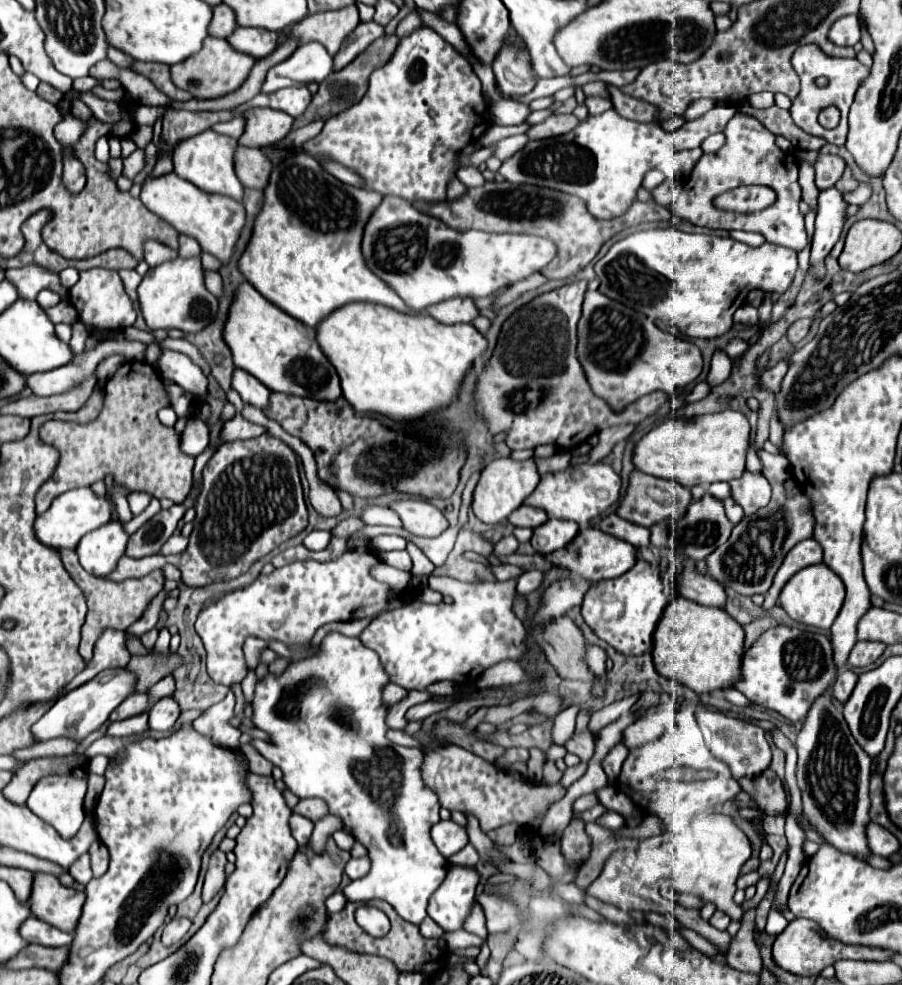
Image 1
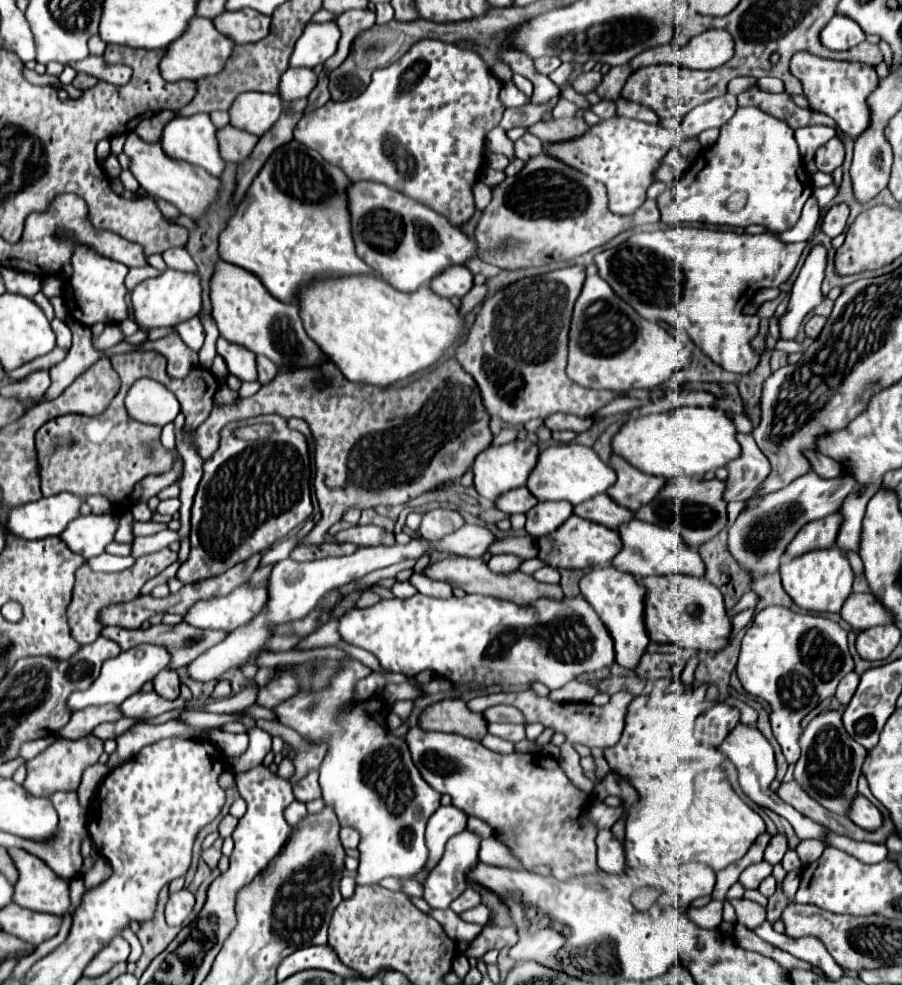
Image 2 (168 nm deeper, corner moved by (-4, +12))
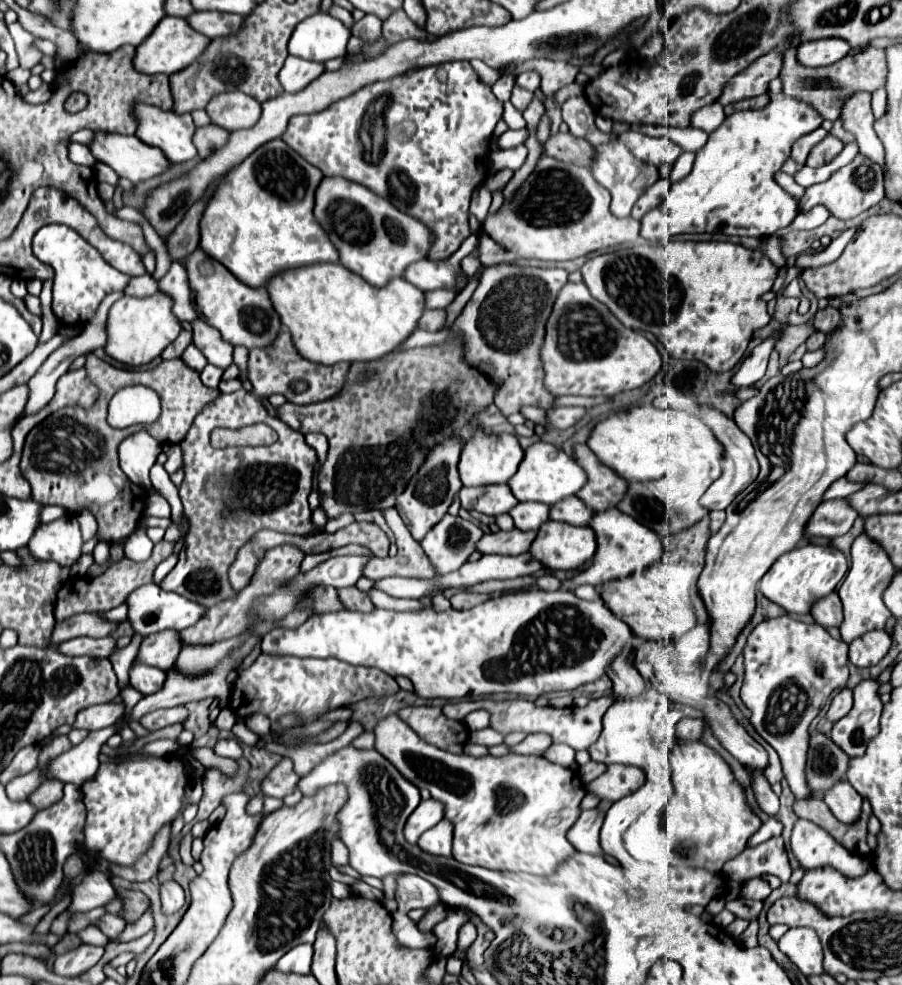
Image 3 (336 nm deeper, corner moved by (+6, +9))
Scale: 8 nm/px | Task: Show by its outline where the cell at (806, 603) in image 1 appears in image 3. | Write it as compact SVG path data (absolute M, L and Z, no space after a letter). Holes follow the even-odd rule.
M803 544L789 554L783 554L773 562L767 574L759 582L759 590L771 602L783 606L789 614L807 614L811 602L831 594L835 586L843 580L847 572L847 560L843 552L835 546L817 546L817 544Z

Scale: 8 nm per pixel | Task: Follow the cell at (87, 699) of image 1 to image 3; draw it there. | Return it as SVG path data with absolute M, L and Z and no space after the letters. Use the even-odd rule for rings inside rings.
M177 630L157 632L153 636L147 636L141 642L137 662L145 662L149 666L155 666L155 668L161 668L167 672L173 666L173 662L177 660L181 646L183 646L183 642L181 642L181 636Z

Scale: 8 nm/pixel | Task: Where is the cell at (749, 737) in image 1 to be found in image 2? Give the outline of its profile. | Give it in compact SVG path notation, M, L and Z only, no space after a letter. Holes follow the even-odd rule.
M739 723L739 725L725 737L725 741L721 743L719 749L721 749L721 751L731 759L731 763L737 767L737 771L739 771L739 785L741 785L741 789L743 789L745 795L749 795L757 805L763 805L763 807L775 811L777 815L785 817L785 819L793 825L793 829L795 829L795 833L799 835L799 839L821 839L821 841L825 841L825 831L827 831L825 827L821 827L819 823L815 823L815 821L803 817L799 811L795 811L791 805L783 803L775 793L769 791L769 785L771 785L771 781L775 779L775 773L777 773L777 765L775 765L773 747L769 745L767 737L765 737L757 727Z

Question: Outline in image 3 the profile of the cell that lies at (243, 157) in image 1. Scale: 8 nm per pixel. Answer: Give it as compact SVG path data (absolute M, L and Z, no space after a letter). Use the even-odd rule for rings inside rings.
M209 124L209 126L201 126L195 130L193 144L197 148L199 158L207 158L213 150L223 146L227 142L227 138L229 138L229 132L225 132L221 126Z

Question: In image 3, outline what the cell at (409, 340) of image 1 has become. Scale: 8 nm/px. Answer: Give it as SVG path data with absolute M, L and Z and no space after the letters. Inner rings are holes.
M331 262L279 272L269 278L267 292L281 324L289 328L297 352L317 364L377 360L389 354L417 328L417 318L425 310L423 292L407 280L391 278L387 286L377 288Z

